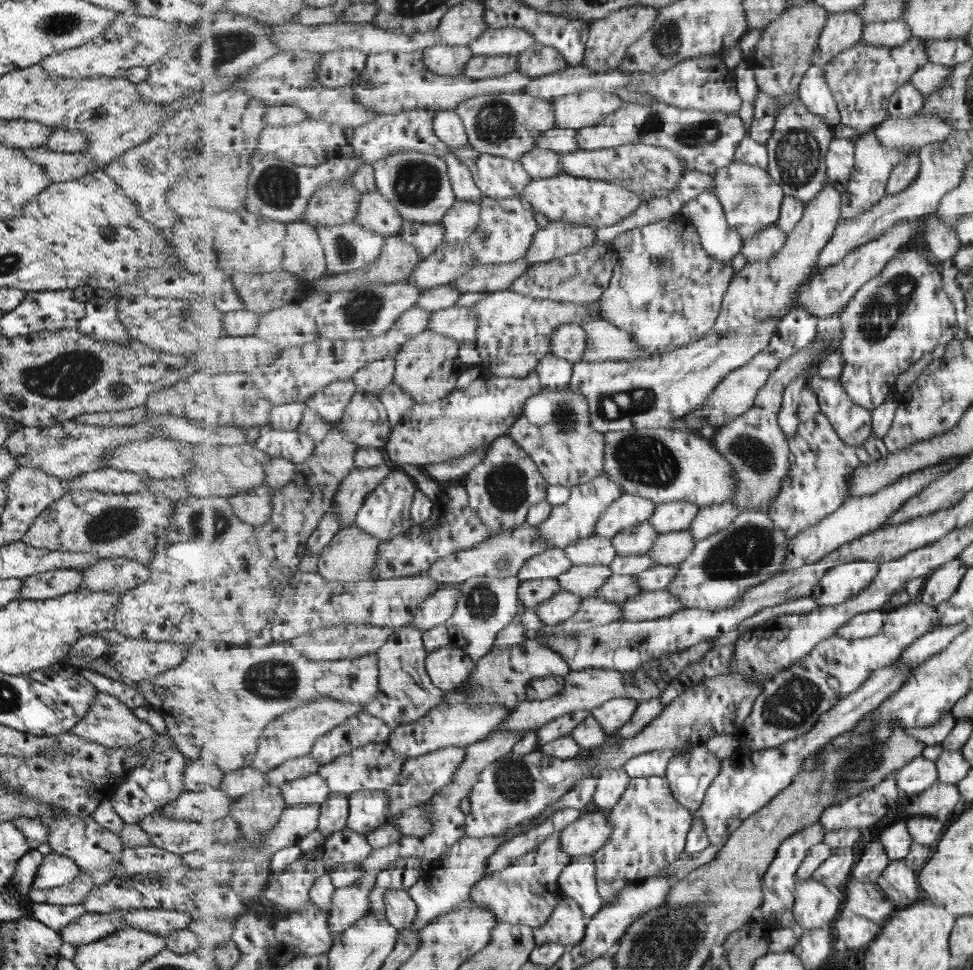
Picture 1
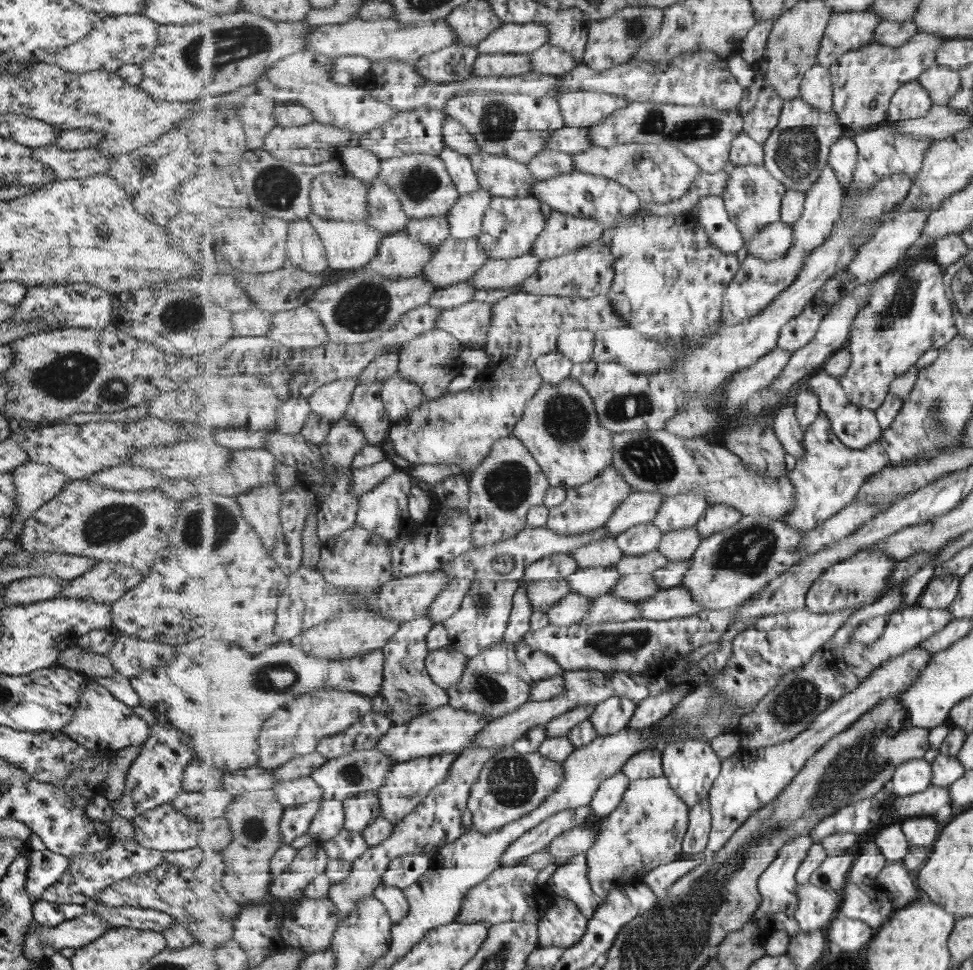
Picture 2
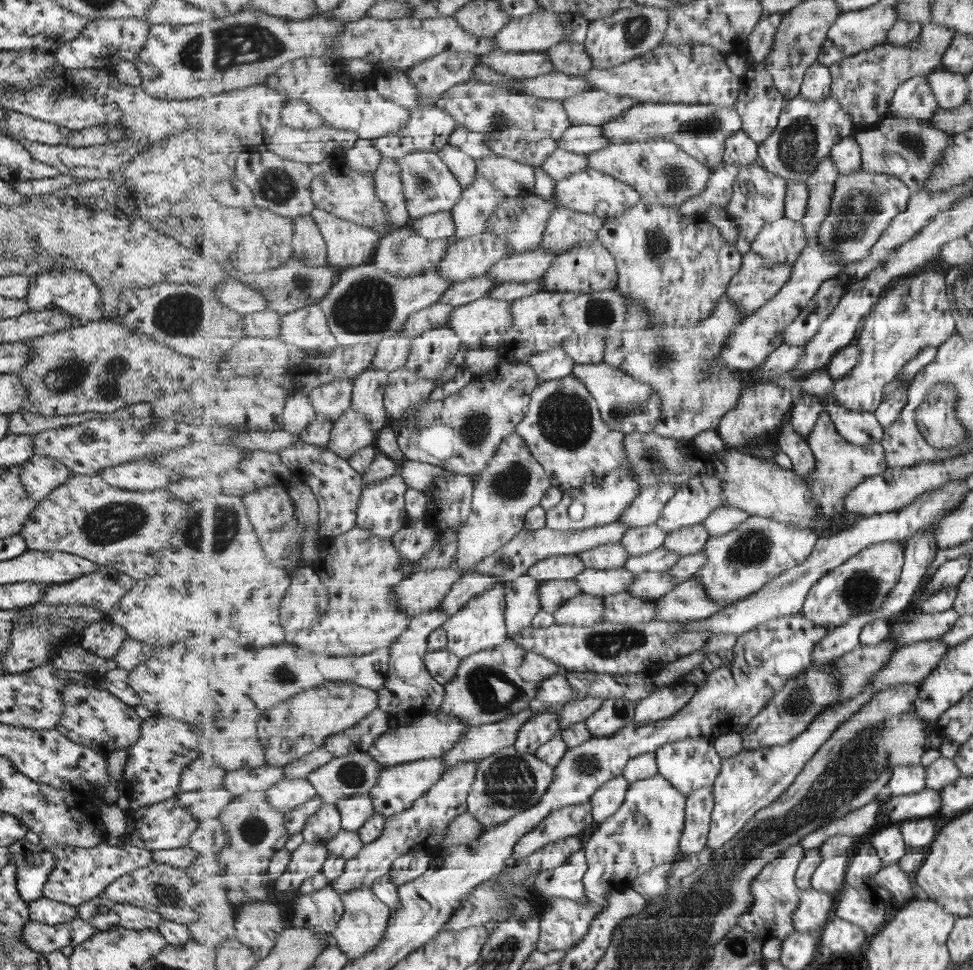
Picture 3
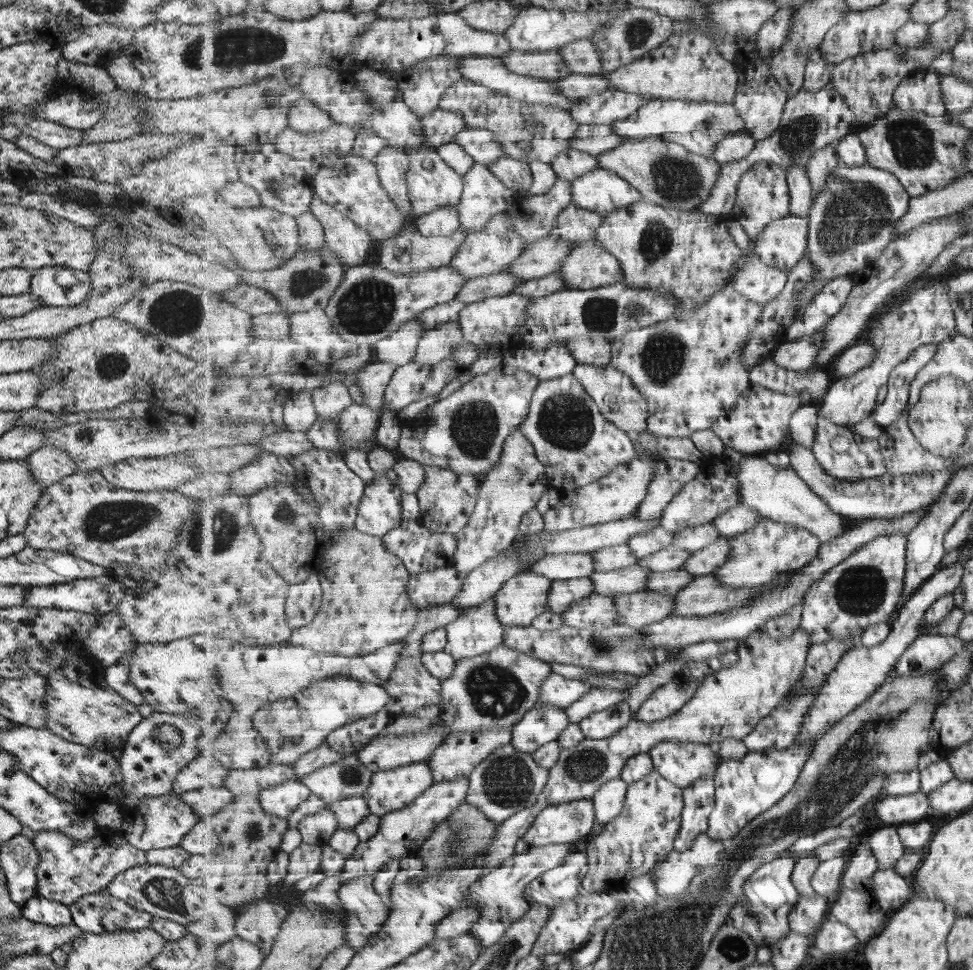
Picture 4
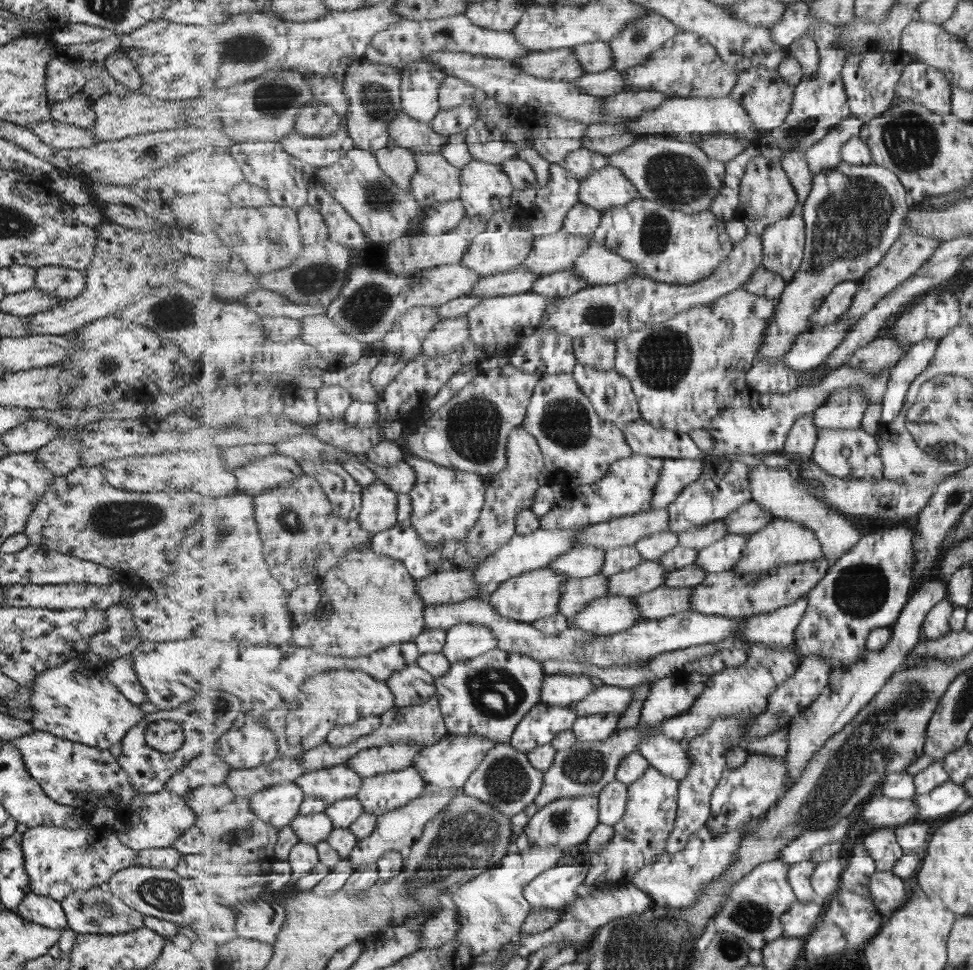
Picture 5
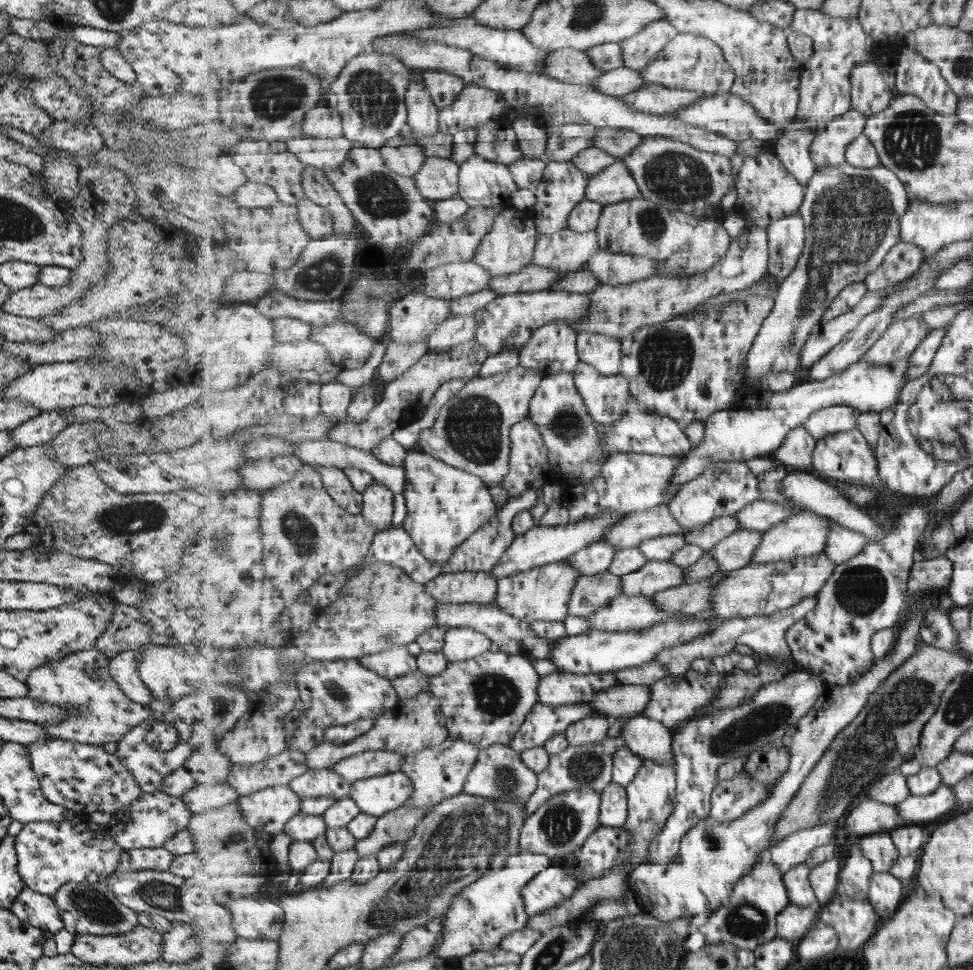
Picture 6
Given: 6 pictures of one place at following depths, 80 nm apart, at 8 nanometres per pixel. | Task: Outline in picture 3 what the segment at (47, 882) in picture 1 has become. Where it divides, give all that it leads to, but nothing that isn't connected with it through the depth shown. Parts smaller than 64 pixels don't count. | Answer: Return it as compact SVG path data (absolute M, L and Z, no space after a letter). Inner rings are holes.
M24 837L8 844L9 860L15 865L15 888L23 902L31 902L42 896L54 856L41 844L29 843Z

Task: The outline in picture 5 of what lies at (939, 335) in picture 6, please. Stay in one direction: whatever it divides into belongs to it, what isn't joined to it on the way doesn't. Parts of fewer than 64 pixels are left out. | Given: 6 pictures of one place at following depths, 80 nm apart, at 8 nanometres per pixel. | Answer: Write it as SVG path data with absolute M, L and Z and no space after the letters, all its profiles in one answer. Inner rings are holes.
M925 338L919 344L911 346L907 354L902 357L890 371L890 390L882 403L881 423L893 422L903 410L907 393L911 383L917 380L920 374L934 359L939 341Z

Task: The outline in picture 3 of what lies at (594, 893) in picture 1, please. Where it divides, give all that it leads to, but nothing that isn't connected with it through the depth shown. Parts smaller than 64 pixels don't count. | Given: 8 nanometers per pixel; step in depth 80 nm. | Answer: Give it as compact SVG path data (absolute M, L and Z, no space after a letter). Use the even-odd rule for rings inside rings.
M584 850L572 854L559 868L543 872L534 879L539 894L546 898L567 898L580 903L589 903L592 895L586 890L584 876L588 871L588 860Z

